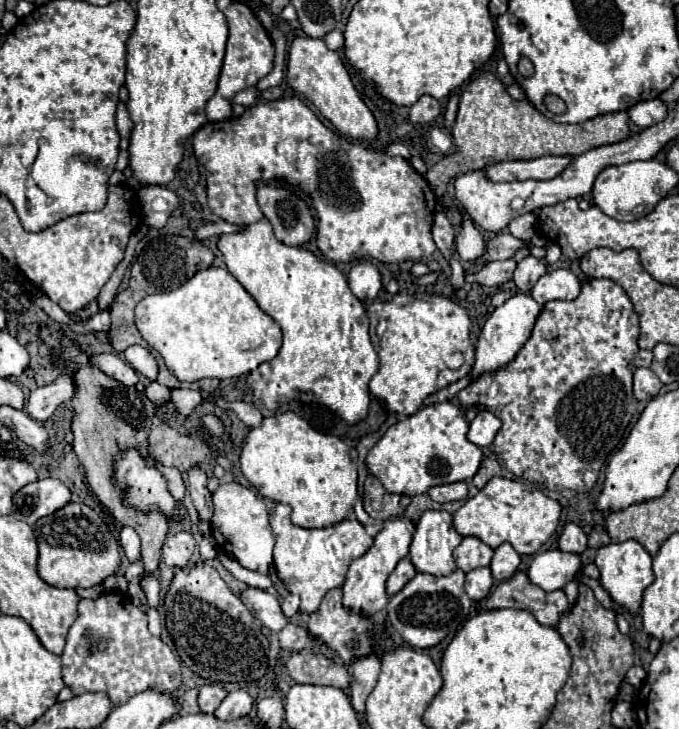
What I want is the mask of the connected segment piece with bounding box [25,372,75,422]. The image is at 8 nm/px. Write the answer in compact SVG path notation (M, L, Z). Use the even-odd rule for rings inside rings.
M63 372L53 384L47 384L43 388L37 388L29 394L29 400L25 404L25 412L37 420L45 422L59 404L67 404L75 394L75 384L71 372Z

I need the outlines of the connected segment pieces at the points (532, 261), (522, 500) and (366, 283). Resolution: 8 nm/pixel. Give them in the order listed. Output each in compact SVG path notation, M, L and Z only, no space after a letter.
M527 256L527 258L523 258L523 260L517 264L517 268L515 268L515 272L513 272L513 282L515 282L515 286L517 286L521 292L531 292L533 284L535 284L545 272L547 272L547 266L545 266L543 260L533 258L533 256Z
M495 476L453 514L453 526L461 536L475 536L491 548L509 542L519 554L535 554L557 530L559 514L559 502L541 490L531 490L521 481Z
M359 262L351 268L349 288L359 300L373 300L381 290L381 274L369 262Z

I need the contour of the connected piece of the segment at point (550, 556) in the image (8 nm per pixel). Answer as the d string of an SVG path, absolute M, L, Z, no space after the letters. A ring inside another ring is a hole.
M545 550L535 554L527 574L535 586L543 588L545 592L553 592L571 582L579 570L581 570L579 554Z

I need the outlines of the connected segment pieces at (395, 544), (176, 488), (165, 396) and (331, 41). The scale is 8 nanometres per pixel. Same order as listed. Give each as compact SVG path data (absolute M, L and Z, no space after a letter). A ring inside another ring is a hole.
M405 516L389 518L383 522L381 532L375 536L375 544L369 548L369 552L361 558L357 558L347 572L345 584L343 584L343 604L353 610L361 612L363 616L375 616L377 612L385 610L389 596L385 592L387 576L395 570L397 562L409 554L409 544L413 538L413 522Z
M151 460L151 464L153 464L153 466L157 466L157 468L165 474L171 494L173 494L175 498L183 498L183 494L185 494L185 482L183 482L181 472L179 472L179 470L167 470L165 466L159 466L155 460Z
M151 382L147 388L145 388L145 394L147 398L157 404L157 406L163 406L165 402L171 400L171 394L169 394L169 388L167 386L161 386L159 382Z
M339 28L331 30L323 40L329 46L329 50L341 50L343 48L343 32Z

